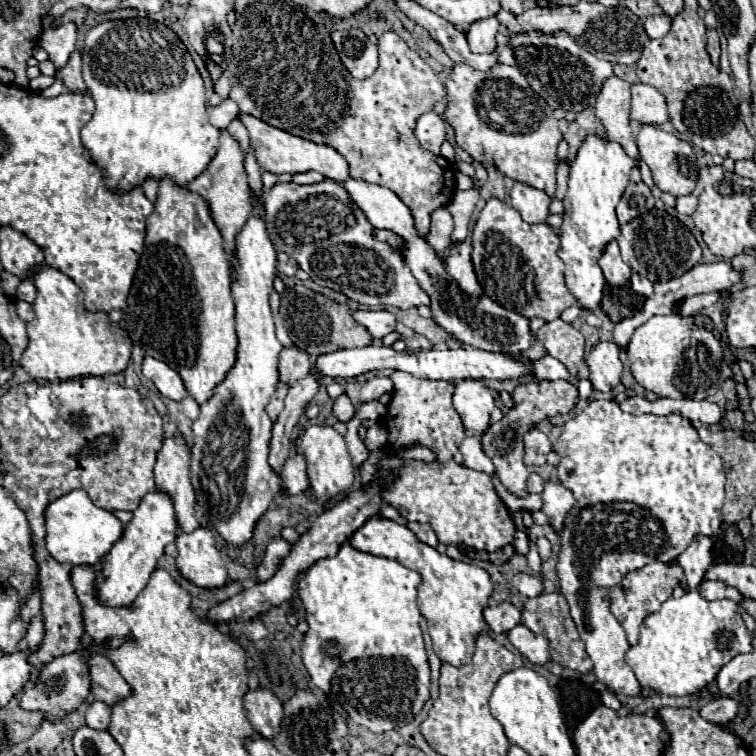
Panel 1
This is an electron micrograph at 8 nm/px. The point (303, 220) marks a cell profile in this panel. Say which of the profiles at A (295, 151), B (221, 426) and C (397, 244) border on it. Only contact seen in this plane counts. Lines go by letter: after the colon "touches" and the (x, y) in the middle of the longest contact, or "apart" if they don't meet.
A: touches (333, 180)
B: touches (266, 228)
C: touches (385, 242)

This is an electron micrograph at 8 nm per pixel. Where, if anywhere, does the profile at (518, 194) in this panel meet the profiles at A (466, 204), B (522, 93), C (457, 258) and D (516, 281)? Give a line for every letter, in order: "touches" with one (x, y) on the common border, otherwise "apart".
A: apart
B: touches (537, 188)
C: apart
D: touches (522, 217)

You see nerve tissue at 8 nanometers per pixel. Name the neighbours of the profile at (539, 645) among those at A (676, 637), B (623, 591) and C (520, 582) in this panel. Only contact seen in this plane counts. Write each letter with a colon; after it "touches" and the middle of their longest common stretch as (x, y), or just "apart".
A: apart
B: apart
C: apart

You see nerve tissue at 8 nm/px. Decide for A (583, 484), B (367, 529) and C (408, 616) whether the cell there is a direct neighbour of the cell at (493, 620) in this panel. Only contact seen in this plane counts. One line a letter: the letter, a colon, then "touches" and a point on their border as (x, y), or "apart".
A: apart
B: touches (484, 616)
C: apart

